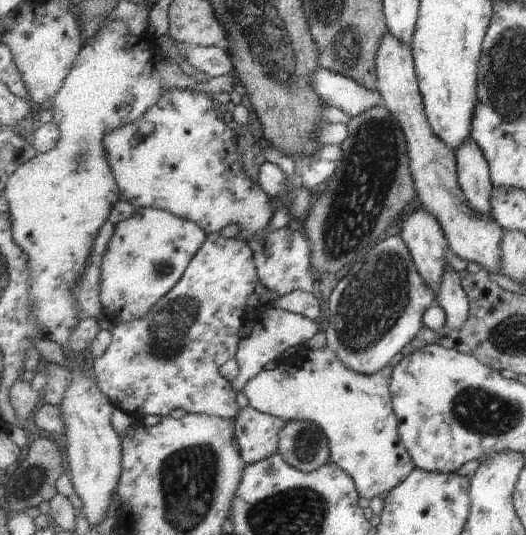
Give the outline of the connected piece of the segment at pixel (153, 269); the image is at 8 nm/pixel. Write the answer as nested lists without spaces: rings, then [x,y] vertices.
[[[154,207],[137,210],[132,218],[115,225],[115,236],[111,238],[101,266],[101,281],[103,283],[99,294],[105,306],[105,312],[112,315],[112,321],[122,320],[121,322],[129,323],[146,316],[151,308],[158,304],[183,279],[192,259],[207,242],[207,238],[208,233],[195,222]]]

